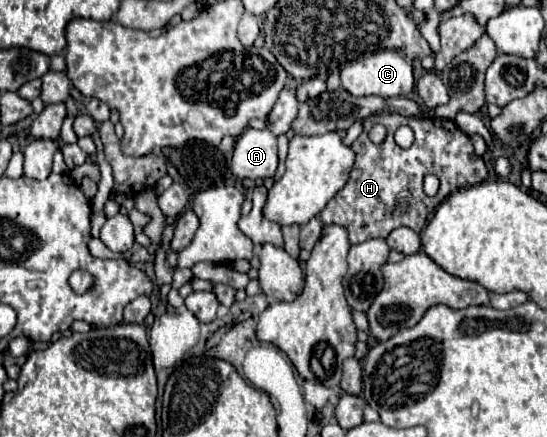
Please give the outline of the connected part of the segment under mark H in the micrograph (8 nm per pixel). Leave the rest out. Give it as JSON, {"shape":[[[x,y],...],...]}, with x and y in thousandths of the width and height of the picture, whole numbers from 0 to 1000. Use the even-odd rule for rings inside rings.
{"shape":[[[686,259],[664,277],[664,304],[656,318],[642,332],[649,346],[649,378],[638,396],[638,414],[631,428],[594,469],[594,478],[583,487],[583,501],[590,515],[623,515],[634,524],[638,556],[664,556],[682,542],[707,542],[718,524],[740,515],[755,529],[770,529],[781,510],[781,497],[795,483],[795,474],[832,442],[843,428],[865,428],[894,405],[894,387],[883,368],[883,359],[868,355],[865,327],[857,309],[850,309],[832,277],[821,272],[784,272],[784,268],[737,268],[718,259]],[[697,281],[707,295],[707,314],[700,327],[682,327],[675,318],[675,295]],[[729,286],[748,286],[759,304],[759,323],[748,341],[733,341],[718,323],[718,304]],[[781,396],[792,396],[803,405],[806,428],[795,451],[784,451],[773,437],[773,410]],[[737,437],[751,437],[751,474],[737,487],[722,478],[722,455]]]}

